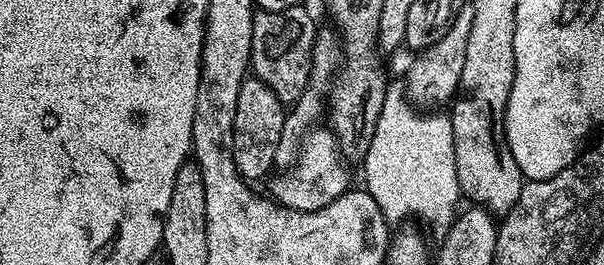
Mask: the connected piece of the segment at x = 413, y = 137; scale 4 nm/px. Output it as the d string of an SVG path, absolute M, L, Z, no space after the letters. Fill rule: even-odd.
M389 82L388 92L382 101L382 113L378 113L374 141L370 141L370 149L362 160L364 179L368 182L365 183L366 190L372 194L374 201L378 201L378 209L382 209L389 224L396 225L399 219L408 219L412 214L416 214L424 219L437 219L441 225L447 225L457 214L456 202L461 202L462 199L454 157L452 121L447 114L423 115L415 109L420 110L406 98L405 84Z

